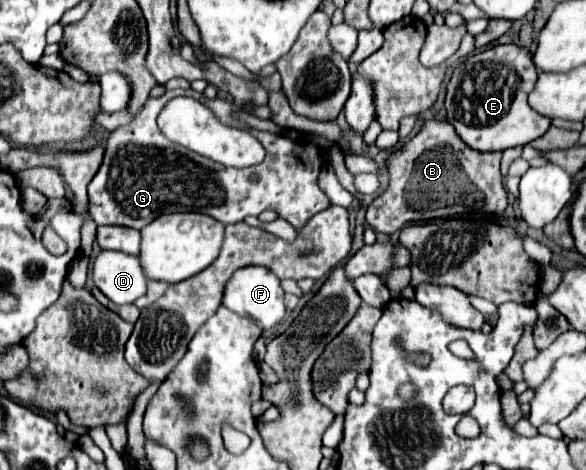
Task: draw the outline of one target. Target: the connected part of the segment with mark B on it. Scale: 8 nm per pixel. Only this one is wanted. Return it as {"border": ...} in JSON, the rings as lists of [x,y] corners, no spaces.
{"border":[[[428,121],[404,149],[390,155],[390,185],[386,193],[372,201],[366,221],[374,231],[392,235],[406,223],[450,217],[450,207],[454,205],[502,213],[506,209],[506,189],[500,175],[500,157],[502,153],[482,153],[464,145],[450,123]]]}

